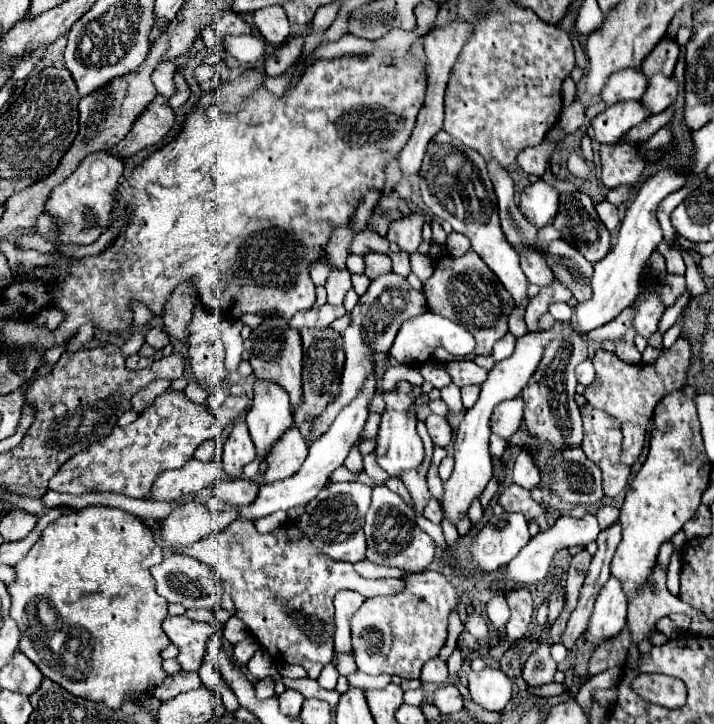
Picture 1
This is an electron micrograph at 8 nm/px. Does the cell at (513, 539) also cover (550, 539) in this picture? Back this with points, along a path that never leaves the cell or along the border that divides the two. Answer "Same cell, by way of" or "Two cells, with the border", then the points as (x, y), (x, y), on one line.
Two cells, with the border (504, 568), (507, 564), (511, 563), (511, 560), (515, 559), (515, 556), (519, 555), (519, 552), (529, 543), (529, 540), (532, 538)

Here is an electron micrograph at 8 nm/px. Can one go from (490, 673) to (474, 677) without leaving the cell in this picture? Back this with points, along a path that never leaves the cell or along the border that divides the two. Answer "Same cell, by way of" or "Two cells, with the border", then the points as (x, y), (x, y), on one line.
Same cell, by way of (481, 683)

